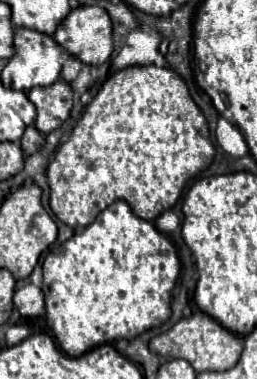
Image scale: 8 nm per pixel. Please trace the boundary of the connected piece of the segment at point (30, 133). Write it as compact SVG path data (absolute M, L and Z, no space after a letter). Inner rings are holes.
M28 126L22 140L20 140L20 146L22 146L24 154L28 154L28 156L34 154L42 144L44 144L44 136L34 126Z

